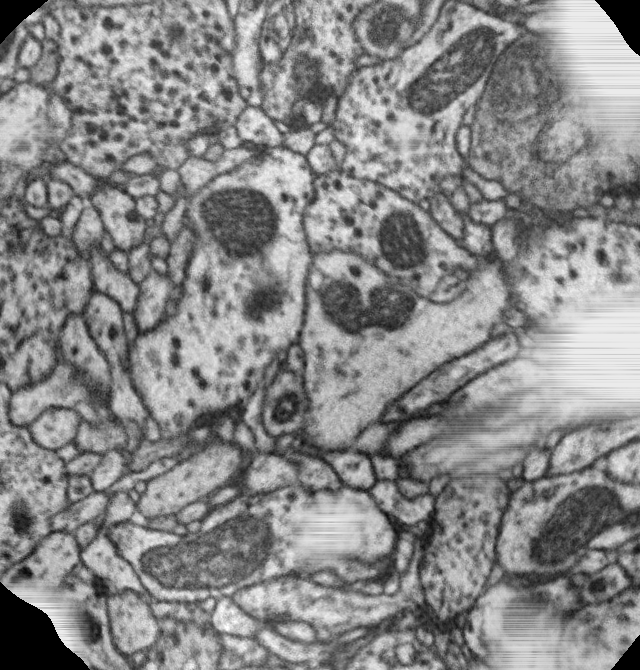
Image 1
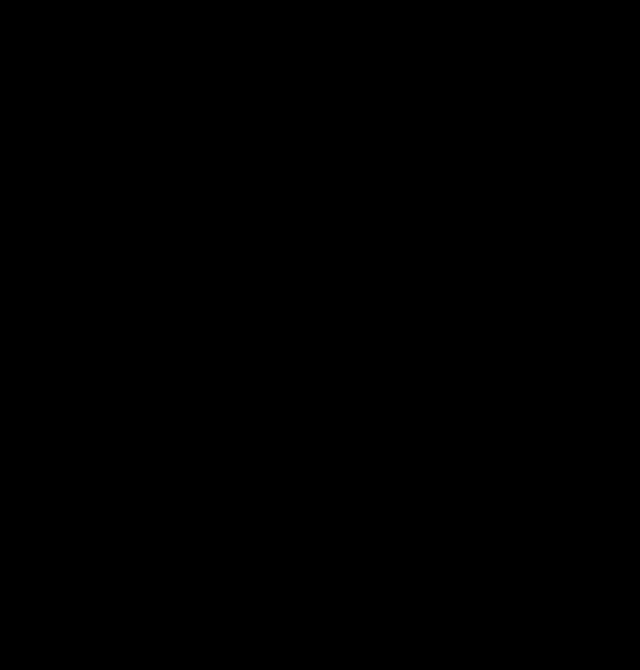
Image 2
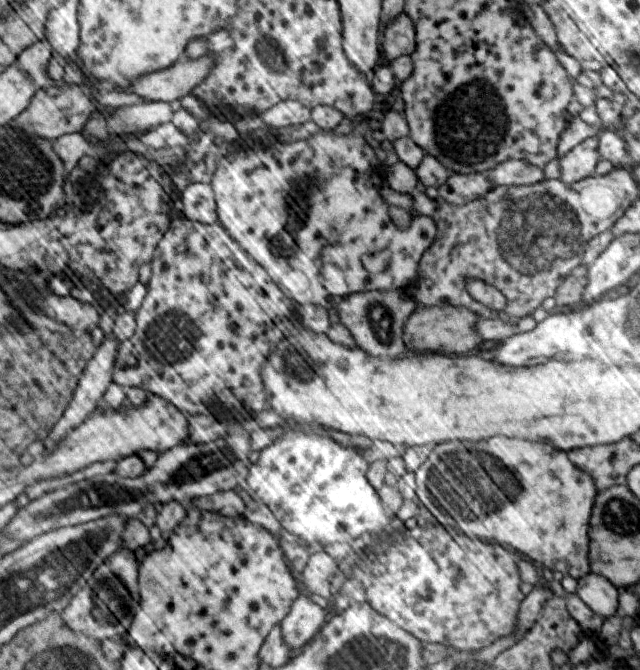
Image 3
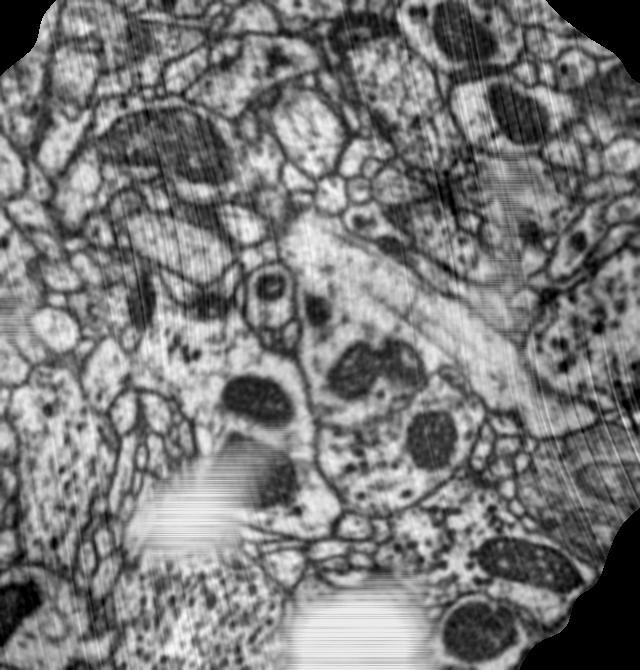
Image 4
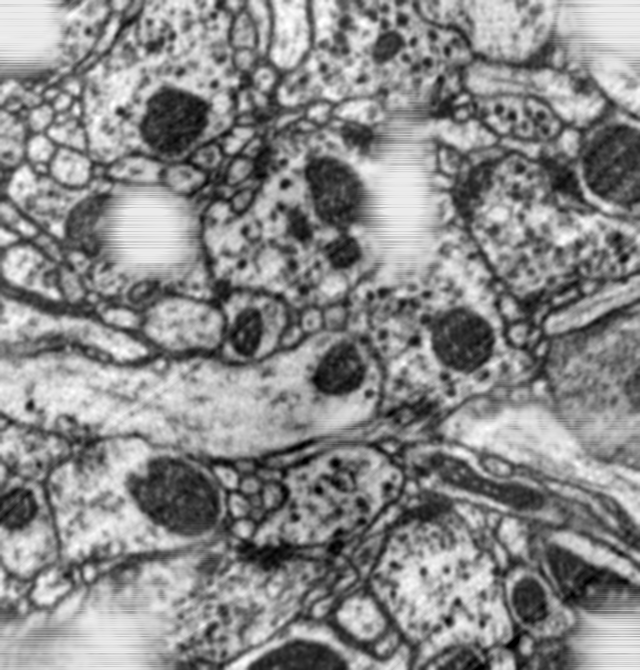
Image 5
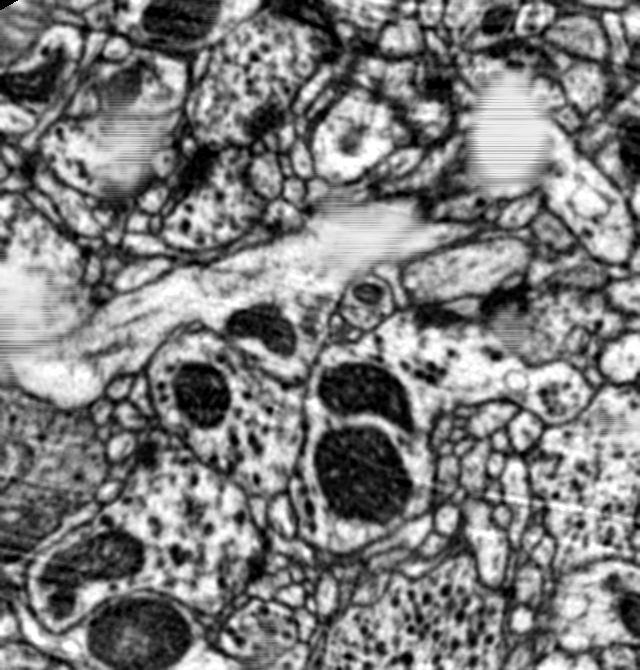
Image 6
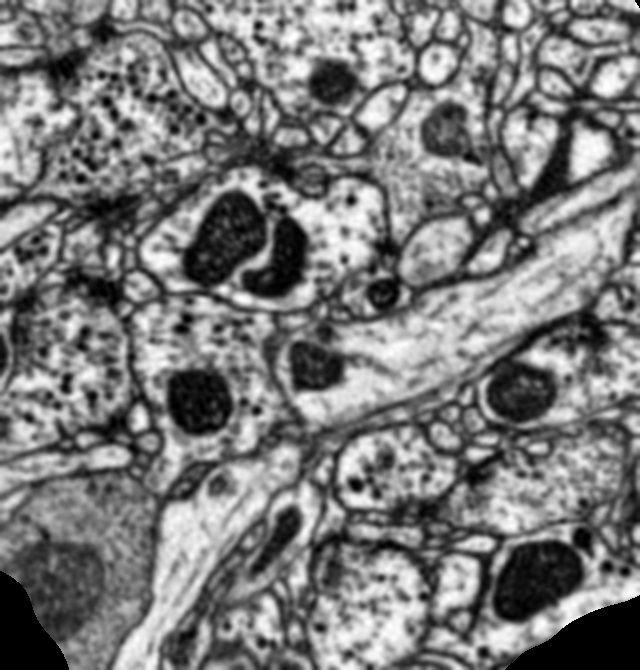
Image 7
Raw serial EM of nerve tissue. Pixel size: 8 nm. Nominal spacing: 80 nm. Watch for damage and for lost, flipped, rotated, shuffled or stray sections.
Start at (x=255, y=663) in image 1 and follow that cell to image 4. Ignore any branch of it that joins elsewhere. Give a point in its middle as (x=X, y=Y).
(x=163, y=41)

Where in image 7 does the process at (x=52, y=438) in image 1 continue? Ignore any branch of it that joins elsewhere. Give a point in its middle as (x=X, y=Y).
(x=436, y=63)

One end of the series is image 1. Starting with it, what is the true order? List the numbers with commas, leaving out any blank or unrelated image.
1, 4, 6, 7, 5, 3

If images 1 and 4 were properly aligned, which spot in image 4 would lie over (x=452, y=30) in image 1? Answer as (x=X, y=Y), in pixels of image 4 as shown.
(x=544, y=597)

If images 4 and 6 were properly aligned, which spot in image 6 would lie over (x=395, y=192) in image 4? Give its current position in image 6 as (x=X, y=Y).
(x=256, y=181)

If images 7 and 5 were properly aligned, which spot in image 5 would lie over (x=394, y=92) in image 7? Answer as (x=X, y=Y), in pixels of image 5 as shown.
(x=127, y=168)

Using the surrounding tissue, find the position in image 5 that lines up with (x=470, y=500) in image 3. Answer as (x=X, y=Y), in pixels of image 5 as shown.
(x=171, y=511)

